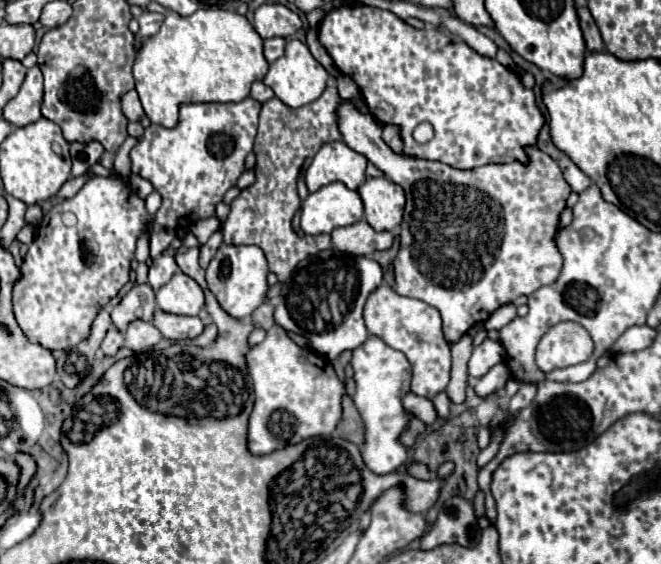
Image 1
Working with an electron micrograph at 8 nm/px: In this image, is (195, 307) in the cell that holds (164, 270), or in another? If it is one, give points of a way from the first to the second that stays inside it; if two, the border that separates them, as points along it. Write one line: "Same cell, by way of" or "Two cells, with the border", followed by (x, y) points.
Two cells, with the border (156, 292), (163, 285), (169, 283), (173, 275), (179, 270)

